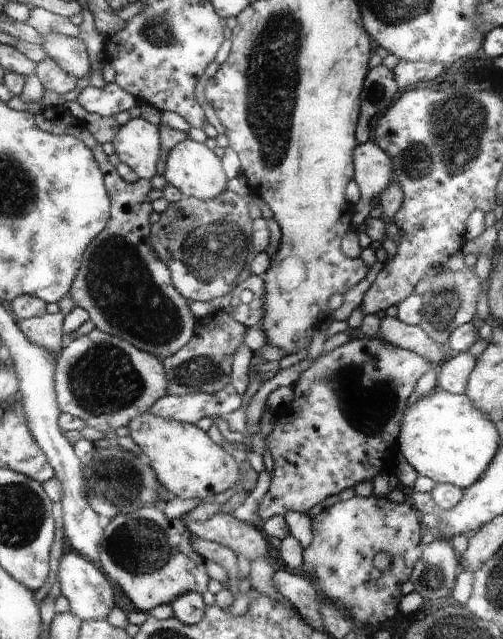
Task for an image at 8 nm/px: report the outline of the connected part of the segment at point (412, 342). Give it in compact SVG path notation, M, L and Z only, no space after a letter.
M381 314L377 337L391 345L414 351L438 367L446 361L442 346L433 341L418 325L410 326L400 319Z

